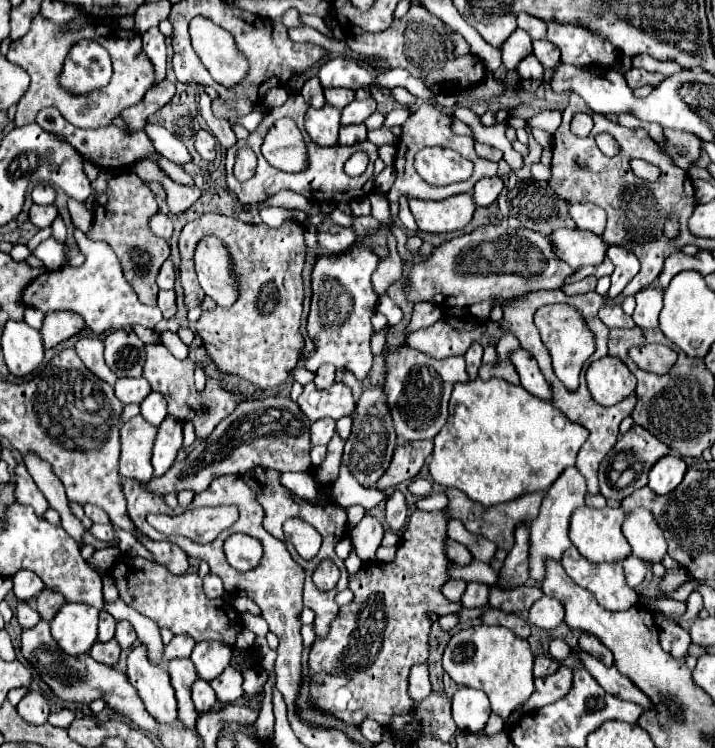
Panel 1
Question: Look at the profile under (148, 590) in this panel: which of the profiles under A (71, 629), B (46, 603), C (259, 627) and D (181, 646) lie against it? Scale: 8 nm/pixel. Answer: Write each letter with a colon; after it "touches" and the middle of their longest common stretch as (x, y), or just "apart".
A: apart
B: apart
C: touches (241, 620)
D: touches (186, 635)

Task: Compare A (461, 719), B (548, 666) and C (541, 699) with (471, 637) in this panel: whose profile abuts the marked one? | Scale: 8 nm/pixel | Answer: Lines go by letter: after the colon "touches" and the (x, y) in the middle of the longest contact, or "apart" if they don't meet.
A: touches (480, 690)
B: touches (532, 667)
C: touches (528, 697)

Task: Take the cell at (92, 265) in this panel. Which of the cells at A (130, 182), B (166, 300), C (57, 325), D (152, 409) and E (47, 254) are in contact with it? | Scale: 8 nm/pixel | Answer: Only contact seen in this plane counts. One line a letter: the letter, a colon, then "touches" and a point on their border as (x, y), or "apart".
A: touches (104, 242)
B: touches (160, 312)
C: touches (70, 310)
D: apart
E: touches (55, 270)

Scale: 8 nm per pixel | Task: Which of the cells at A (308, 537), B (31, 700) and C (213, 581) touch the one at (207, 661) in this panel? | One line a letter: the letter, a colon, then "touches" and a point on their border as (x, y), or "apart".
A: apart
B: apart
C: apart

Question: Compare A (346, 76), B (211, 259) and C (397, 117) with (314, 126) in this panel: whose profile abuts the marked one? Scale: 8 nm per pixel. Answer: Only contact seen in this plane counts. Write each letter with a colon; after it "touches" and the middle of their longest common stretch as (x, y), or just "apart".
A: apart
B: apart
C: apart

